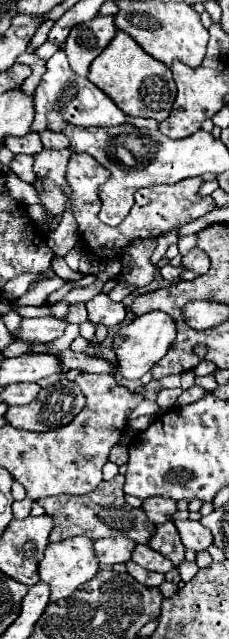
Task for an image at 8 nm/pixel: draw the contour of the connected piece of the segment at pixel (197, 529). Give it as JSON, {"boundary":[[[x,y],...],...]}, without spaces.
{"boundary":[[[183,521],[179,523],[179,533],[181,533],[181,539],[183,539],[183,545],[187,549],[193,549],[195,553],[199,551],[207,551],[209,545],[213,545],[213,537],[211,533],[199,523],[199,521]]]}

